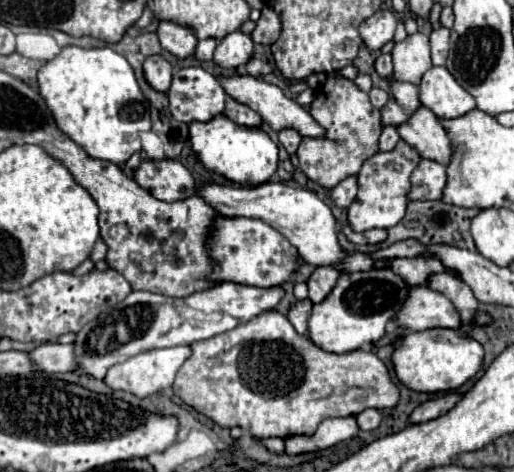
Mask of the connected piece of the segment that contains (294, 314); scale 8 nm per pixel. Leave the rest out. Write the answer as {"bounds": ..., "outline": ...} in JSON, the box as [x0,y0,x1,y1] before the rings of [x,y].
{"bounds":[287,298,313,334],"outline":[[[309,298],[305,300],[295,300],[287,312],[287,320],[293,324],[293,328],[299,332],[299,334],[305,334],[307,332],[307,322],[309,322],[309,316],[311,316],[311,308],[313,308],[313,302]]]}

